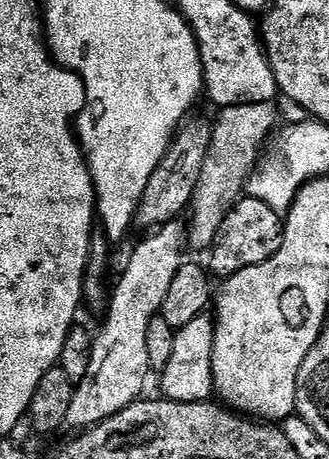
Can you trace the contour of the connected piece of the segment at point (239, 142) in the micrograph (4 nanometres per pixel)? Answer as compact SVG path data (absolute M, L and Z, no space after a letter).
M273 102L238 104L217 112L218 120L213 120L210 132L206 164L200 172L194 200L188 208L188 243L193 250L195 247L202 253L209 252L210 246L216 241L216 233L220 233L220 225L224 225L224 217L228 217L239 199L243 198L246 183L258 166L268 140L279 126L276 107Z

